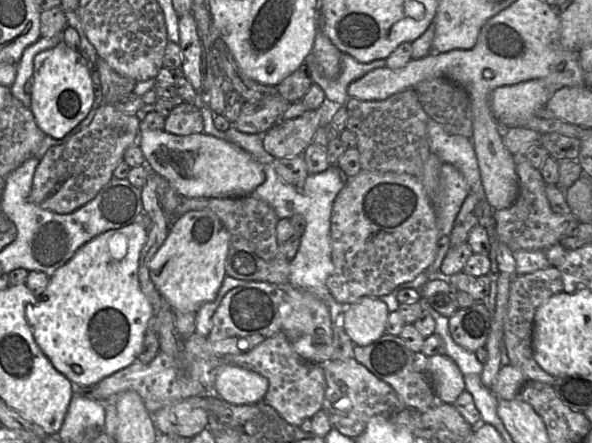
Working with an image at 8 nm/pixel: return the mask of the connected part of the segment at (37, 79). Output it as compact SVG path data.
M62 40L55 47L39 52L34 57L33 74L31 78L30 110L35 123L47 136L55 139L65 137L88 115L95 98L93 82L84 58L78 49L69 47Z

